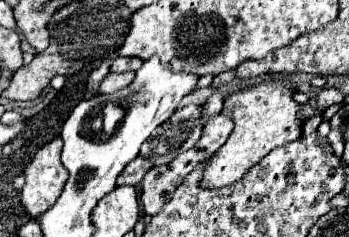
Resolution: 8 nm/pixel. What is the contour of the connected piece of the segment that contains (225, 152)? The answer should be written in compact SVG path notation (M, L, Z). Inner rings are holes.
M266 79L252 87L242 87L224 101L226 115L234 117L234 131L228 141L208 159L202 187L226 187L240 181L254 165L258 165L274 147L286 145L302 135L304 119L300 117L300 103L294 101L296 85L290 81Z

